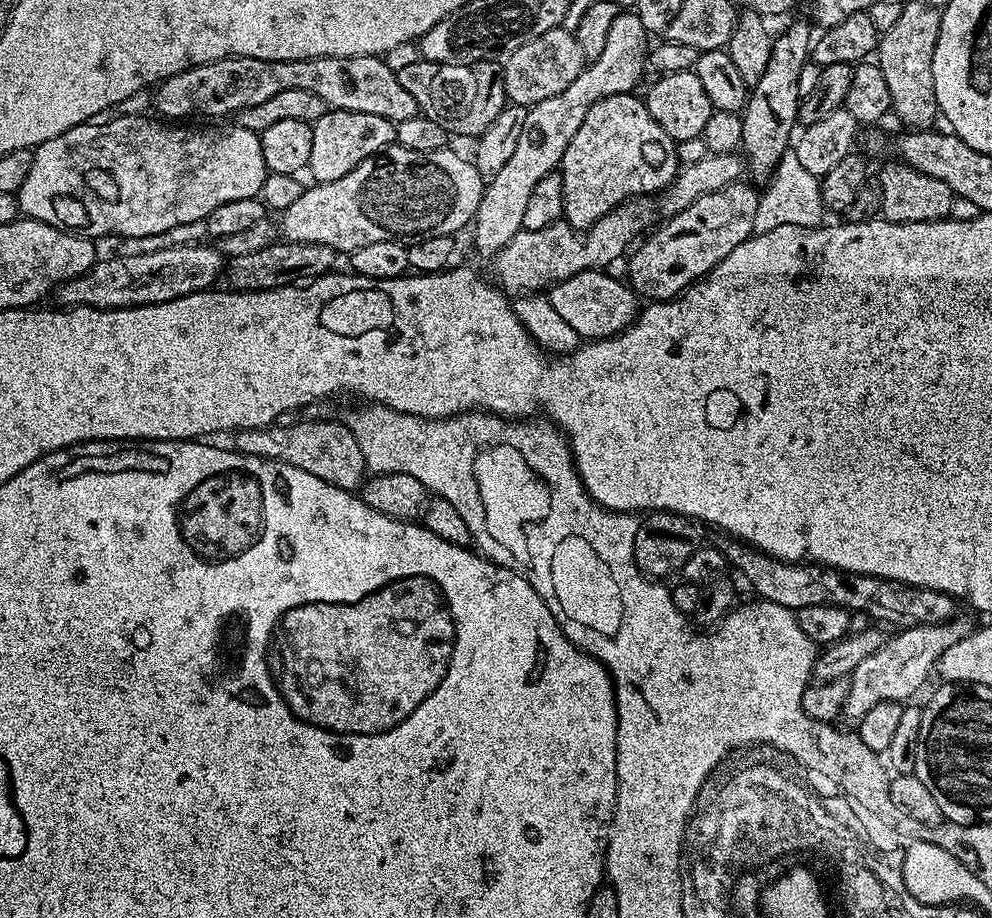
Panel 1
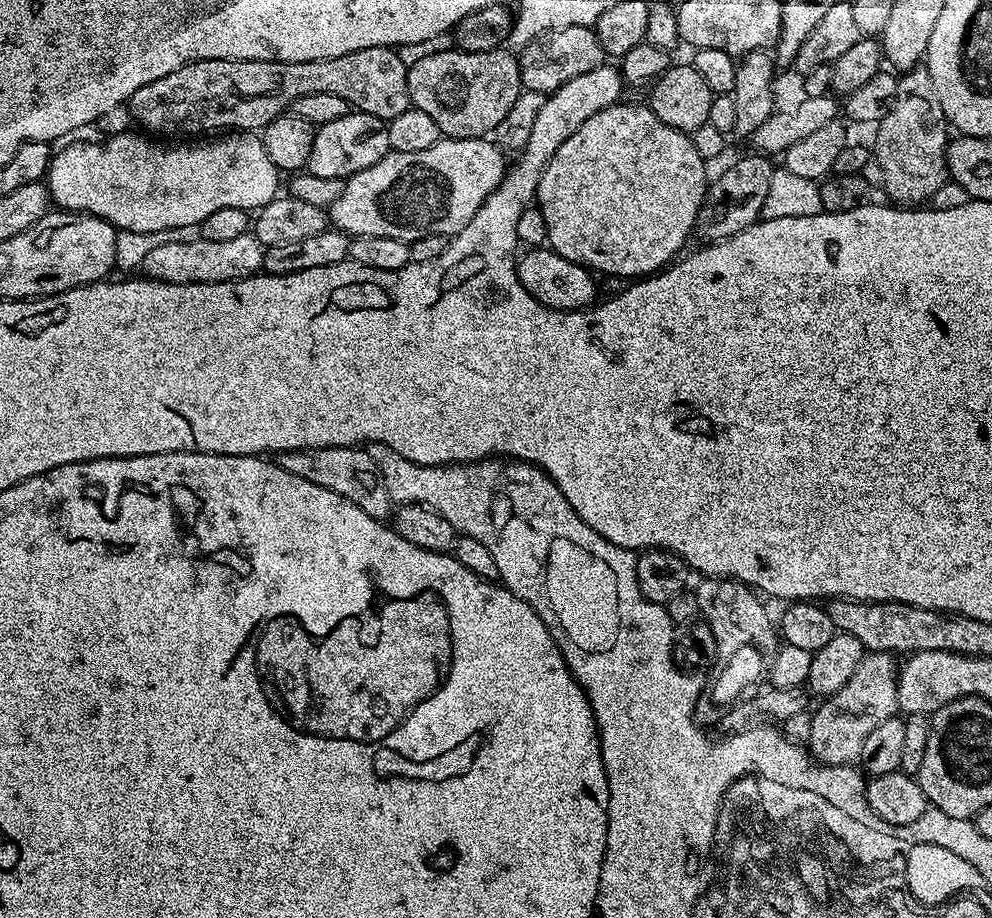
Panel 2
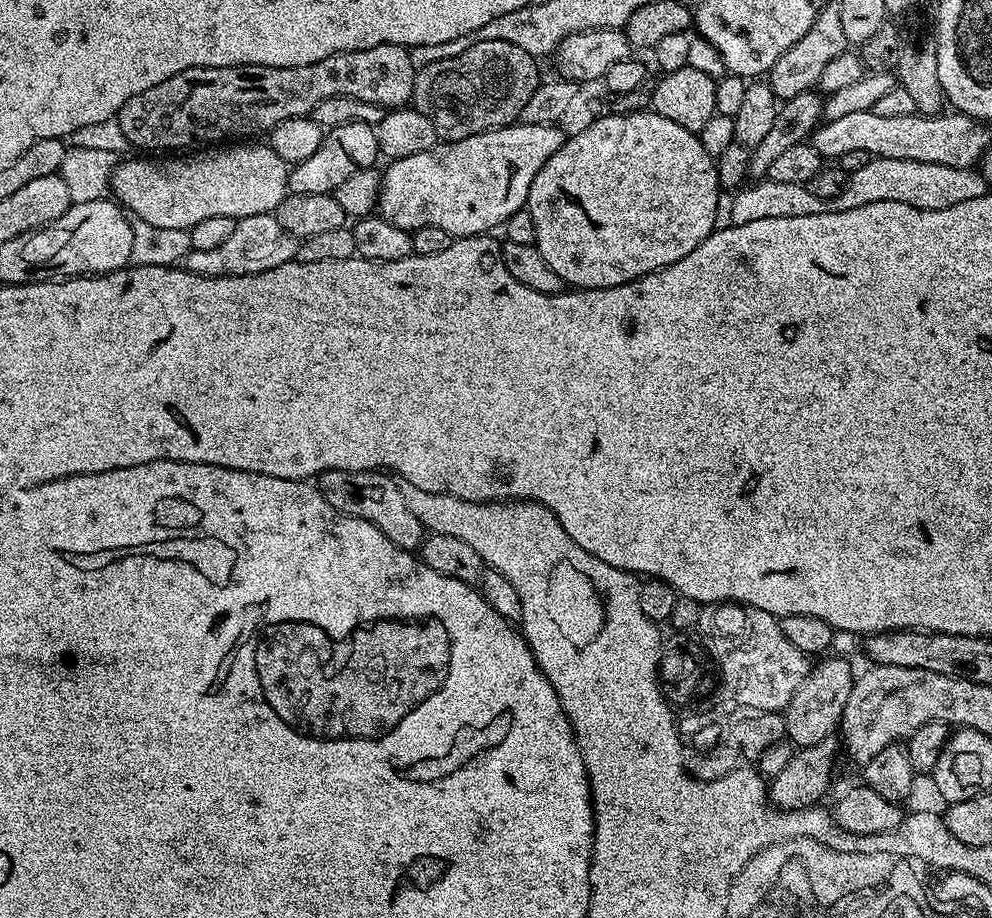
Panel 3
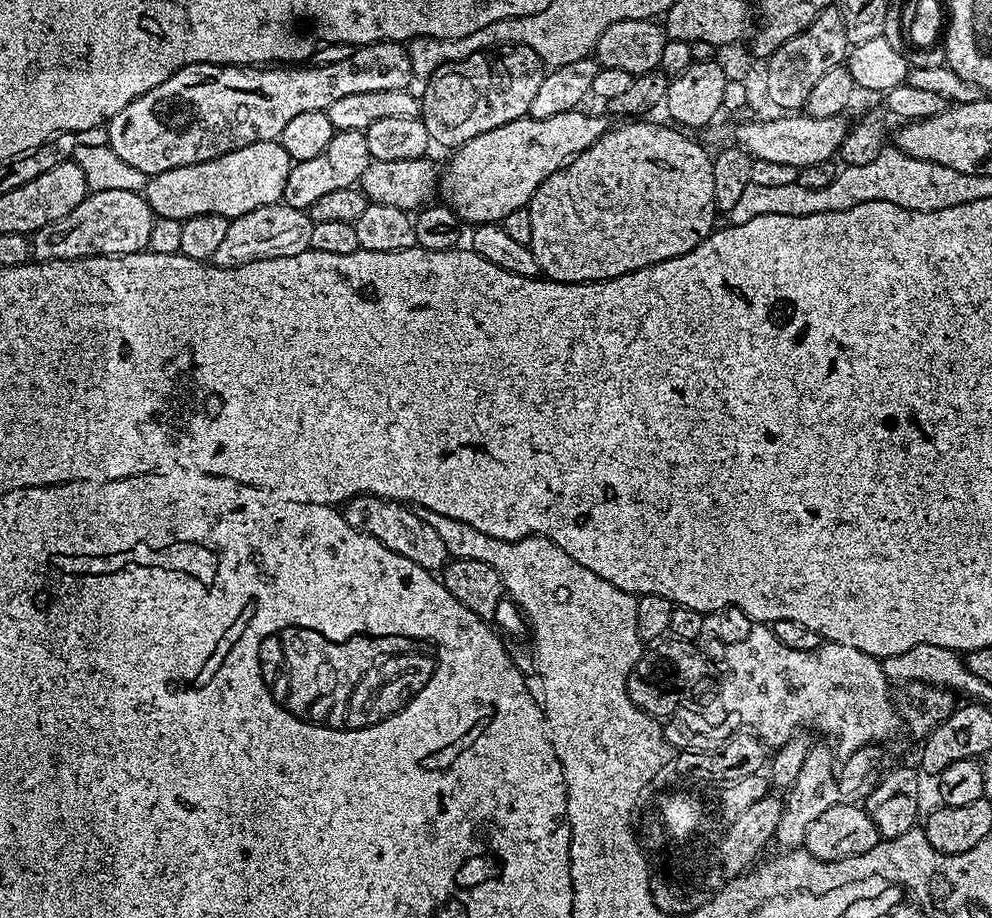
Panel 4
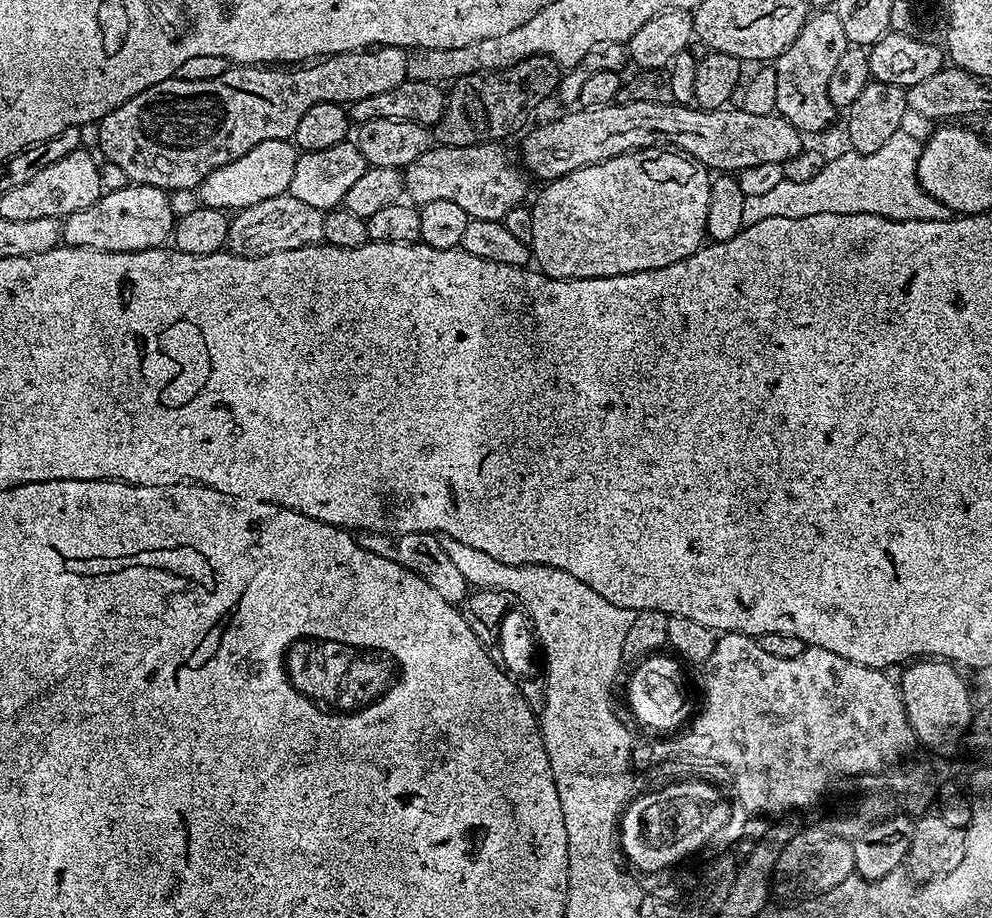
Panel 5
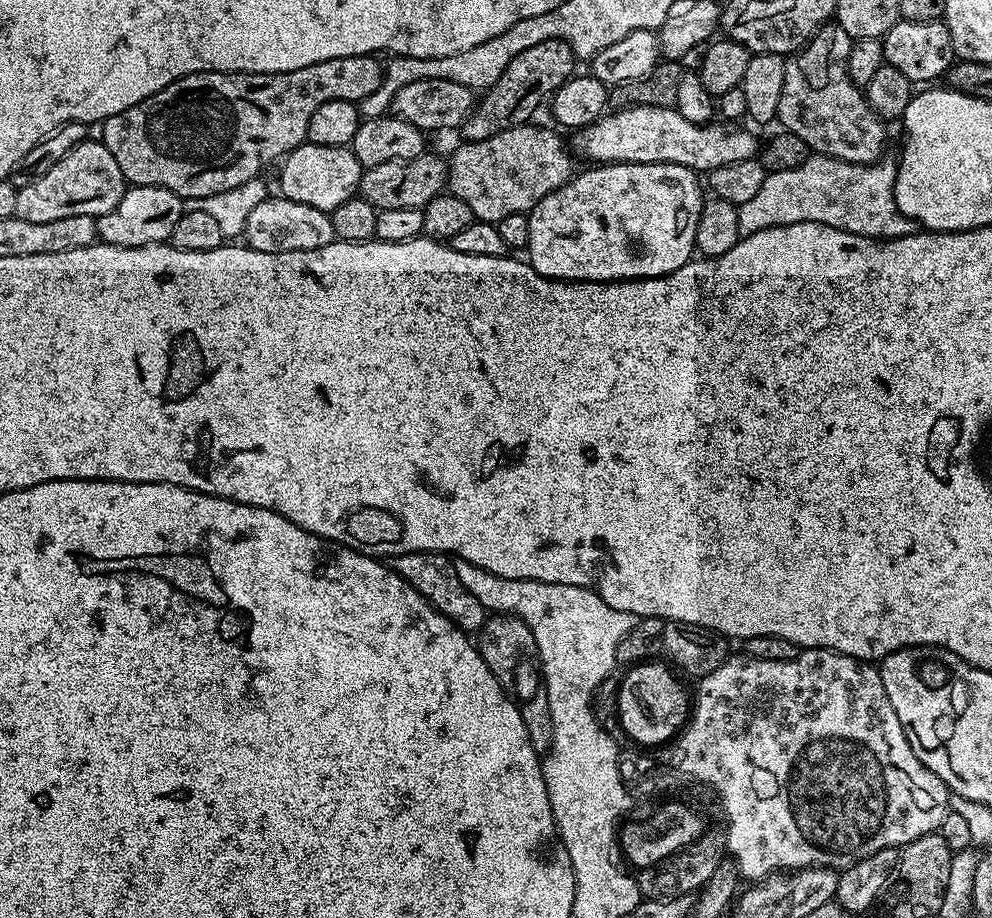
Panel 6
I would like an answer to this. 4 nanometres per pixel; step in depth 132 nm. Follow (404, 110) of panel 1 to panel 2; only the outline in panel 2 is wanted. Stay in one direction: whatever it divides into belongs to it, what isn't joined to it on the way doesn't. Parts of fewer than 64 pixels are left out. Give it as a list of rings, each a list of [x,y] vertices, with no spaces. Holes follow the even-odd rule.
[[[374,46],[310,62],[199,60],[174,70],[174,74],[166,74],[166,78],[158,78],[158,82],[150,82],[150,86],[142,86],[142,90],[134,90],[126,108],[127,111],[132,111],[133,118],[141,124],[139,127],[145,133],[159,134],[164,138],[180,138],[183,137],[180,136],[183,132],[200,132],[203,128],[263,130],[271,120],[285,115],[298,97],[323,92],[338,94],[338,98],[346,98],[346,102],[355,111],[374,114],[385,122],[398,118],[398,114],[405,112],[412,102],[408,89],[408,65],[402,62],[399,51],[396,48]]]

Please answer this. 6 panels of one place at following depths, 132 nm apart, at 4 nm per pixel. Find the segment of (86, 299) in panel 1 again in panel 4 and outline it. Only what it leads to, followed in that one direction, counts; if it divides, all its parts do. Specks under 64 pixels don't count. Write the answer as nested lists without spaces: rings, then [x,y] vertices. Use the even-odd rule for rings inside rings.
[[[283,202],[250,210],[250,214],[229,219],[226,238],[218,246],[218,250],[214,250],[211,263],[220,268],[237,268],[255,260],[302,254],[309,251],[308,243],[313,223],[305,209]]]

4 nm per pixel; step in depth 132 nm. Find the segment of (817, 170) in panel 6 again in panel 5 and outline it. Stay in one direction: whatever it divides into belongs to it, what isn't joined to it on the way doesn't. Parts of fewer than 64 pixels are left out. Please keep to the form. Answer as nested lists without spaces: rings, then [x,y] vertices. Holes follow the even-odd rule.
[[[907,130],[895,132],[874,154],[862,154],[845,150],[841,156],[829,159],[822,166],[819,174],[809,178],[807,182],[790,182],[783,180],[769,192],[746,196],[746,206],[742,210],[742,222],[745,226],[754,222],[762,222],[762,218],[810,218],[810,214],[878,214],[891,220],[950,220],[954,214],[938,198],[926,194],[918,178],[918,158],[921,141],[915,140]]]

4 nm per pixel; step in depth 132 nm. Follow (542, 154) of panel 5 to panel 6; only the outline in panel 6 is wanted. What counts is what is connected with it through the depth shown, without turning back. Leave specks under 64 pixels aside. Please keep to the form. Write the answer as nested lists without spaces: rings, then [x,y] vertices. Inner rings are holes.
[[[638,106],[622,108],[605,114],[590,126],[579,129],[570,140],[570,148],[577,157],[585,156],[588,162],[601,164],[677,164],[691,168],[697,174],[730,166],[730,162],[753,159],[758,152],[756,136],[740,128],[736,122],[695,124],[686,122],[675,108]]]

